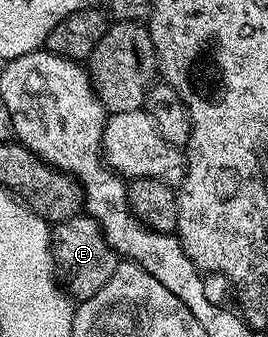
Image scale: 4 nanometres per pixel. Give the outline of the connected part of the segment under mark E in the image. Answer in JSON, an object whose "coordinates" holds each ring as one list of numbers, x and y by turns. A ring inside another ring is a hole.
{"coordinates":[[80,214,60,224,50,225,51,254,55,258,55,267,61,273,61,284,69,293,72,301,82,302,93,298,117,270,121,258,105,242,101,226,92,216]]}

